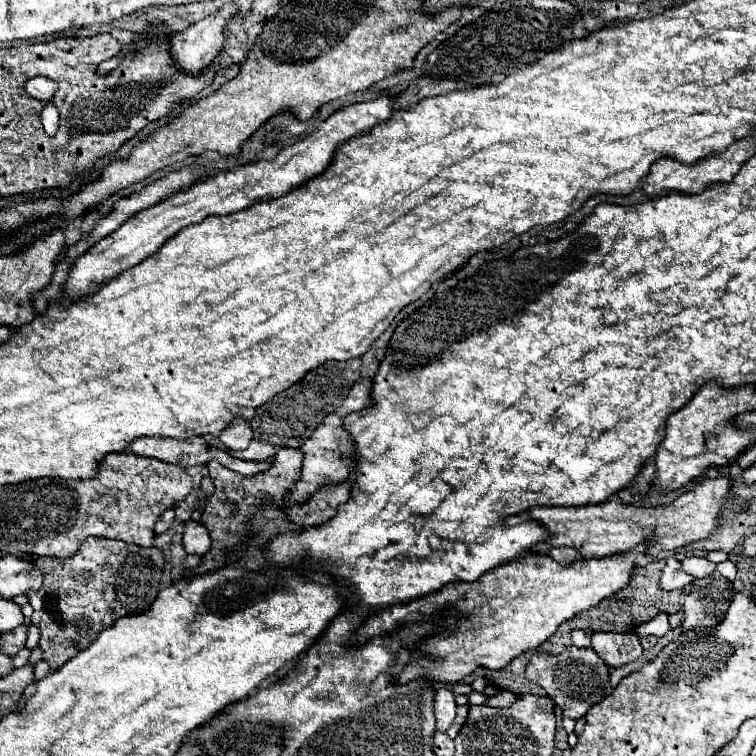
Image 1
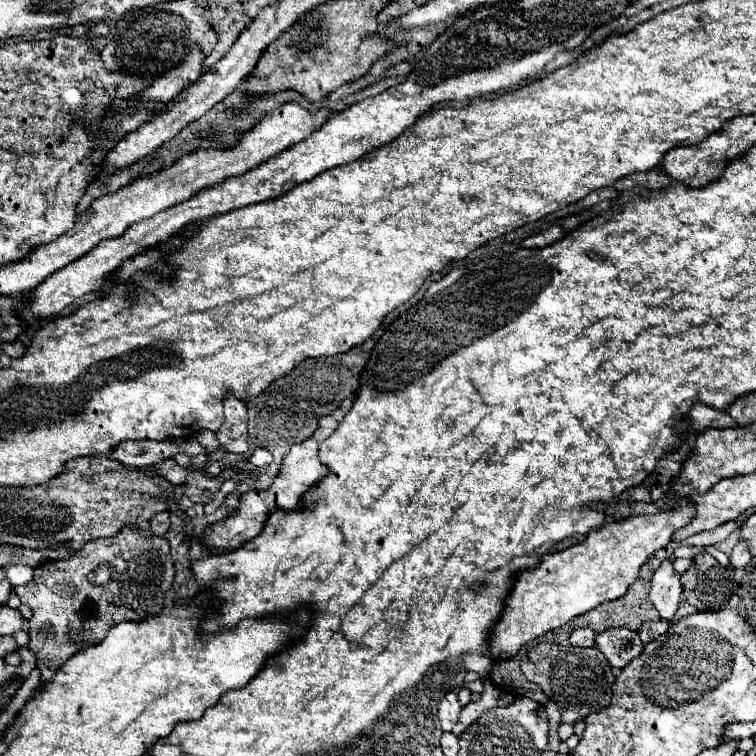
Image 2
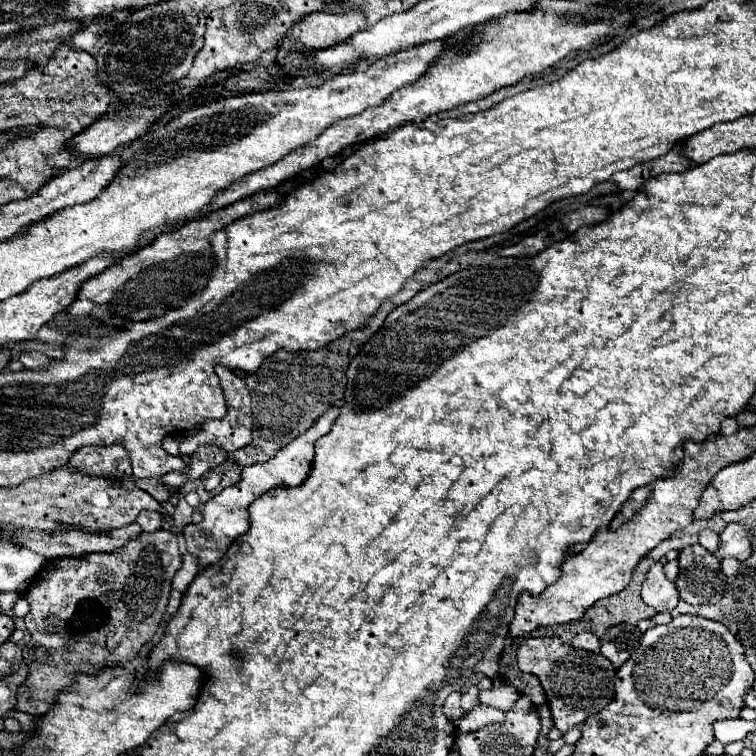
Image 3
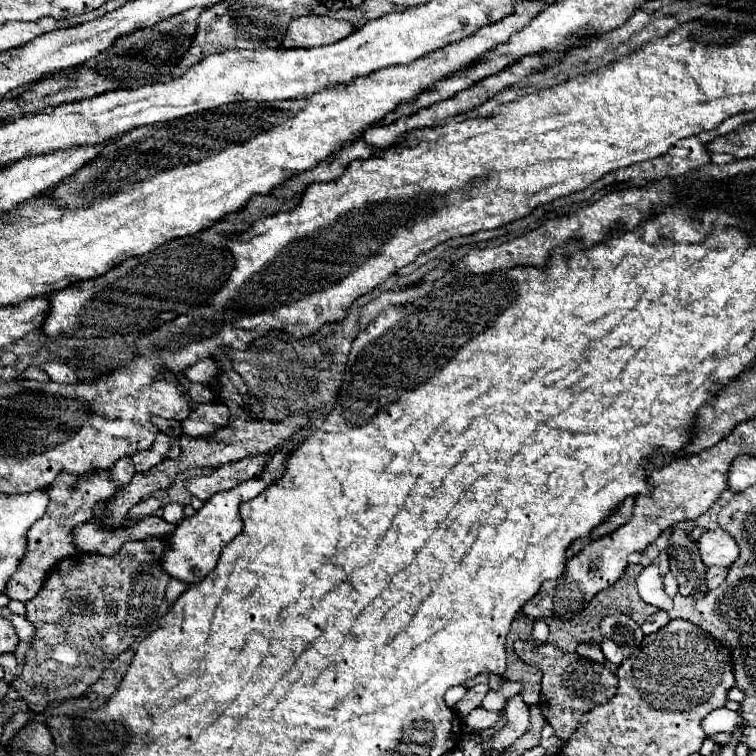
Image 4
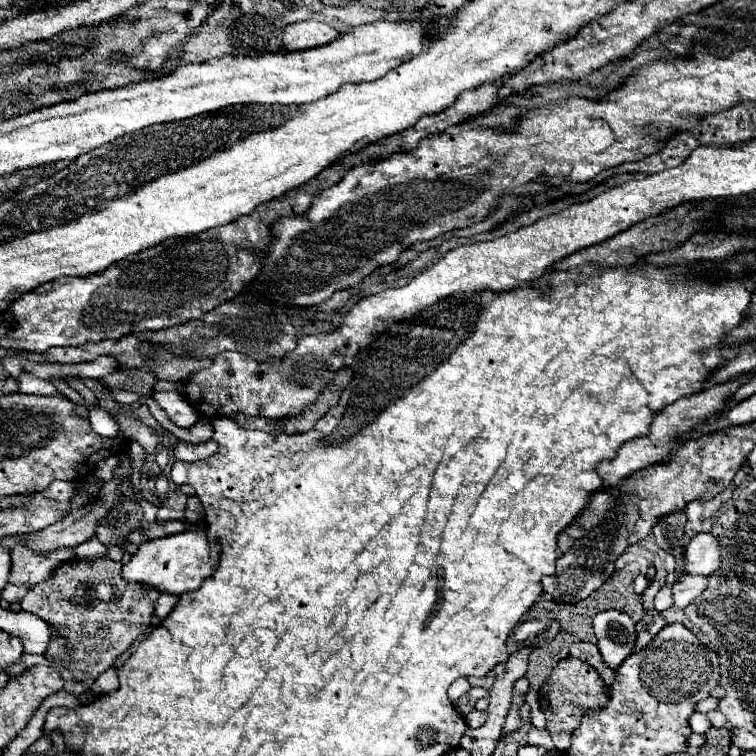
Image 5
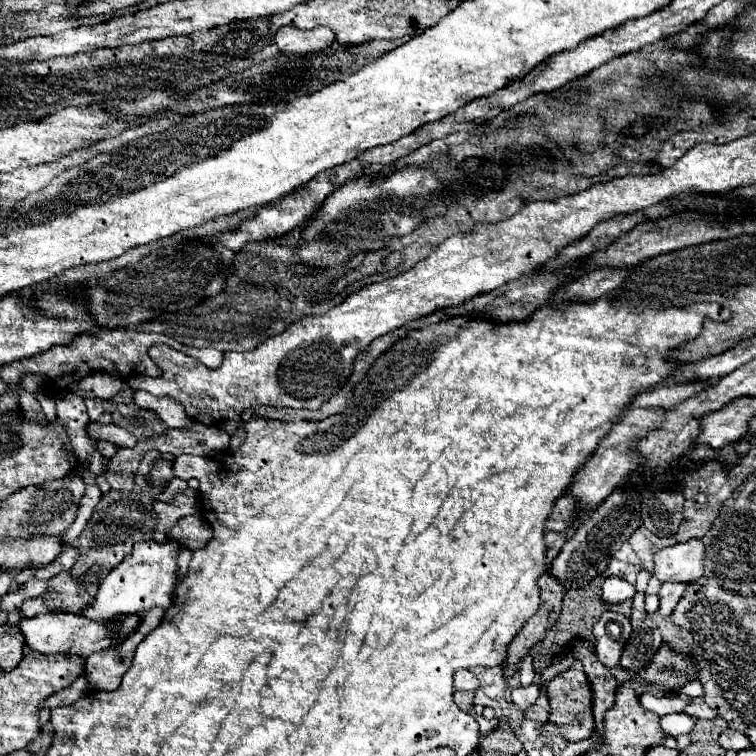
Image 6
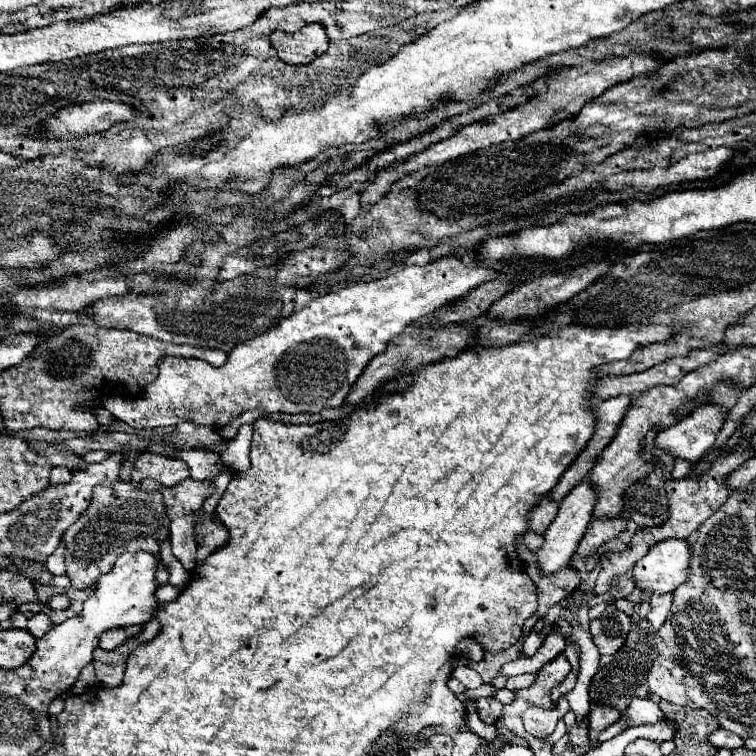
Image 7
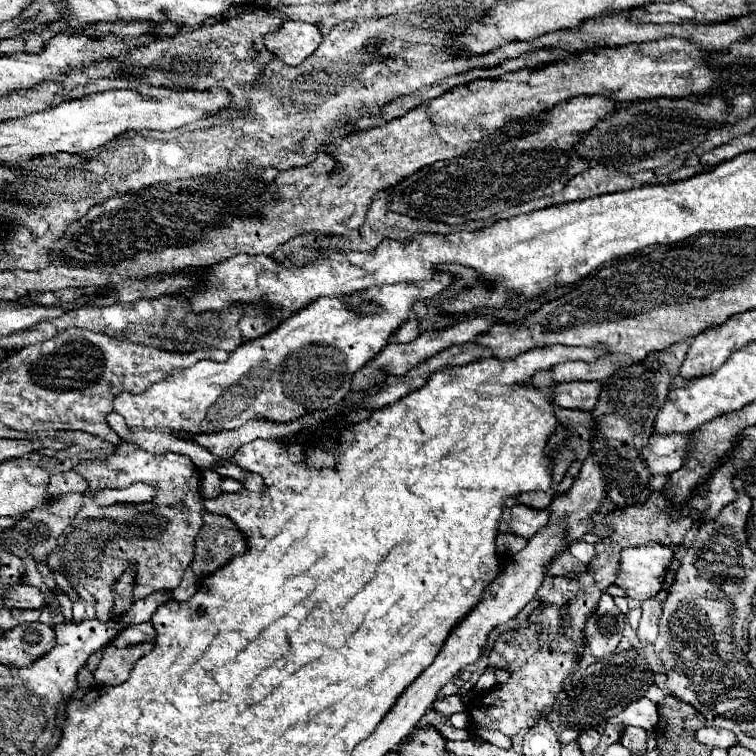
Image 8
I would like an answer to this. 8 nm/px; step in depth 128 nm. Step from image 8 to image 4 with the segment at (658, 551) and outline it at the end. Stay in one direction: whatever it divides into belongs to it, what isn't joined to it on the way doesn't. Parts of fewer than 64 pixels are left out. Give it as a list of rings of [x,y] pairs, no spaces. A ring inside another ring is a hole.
[[[722,528],[704,532],[696,544],[706,566],[732,566],[732,562],[740,554],[736,540]]]

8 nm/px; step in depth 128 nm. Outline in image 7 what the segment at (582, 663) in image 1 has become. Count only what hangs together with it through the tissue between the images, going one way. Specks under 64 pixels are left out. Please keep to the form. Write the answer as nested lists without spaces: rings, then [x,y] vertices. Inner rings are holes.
[[[570,670],[570,674],[568,674],[556,688],[552,688],[552,702],[554,702],[554,704],[558,704],[558,700],[560,700],[562,696],[566,696],[566,694],[574,688],[576,676],[578,676],[578,672],[576,672],[576,670]],[[582,720],[578,724],[574,724],[570,728],[570,742],[572,744],[590,744],[590,738],[588,738],[588,724]]]

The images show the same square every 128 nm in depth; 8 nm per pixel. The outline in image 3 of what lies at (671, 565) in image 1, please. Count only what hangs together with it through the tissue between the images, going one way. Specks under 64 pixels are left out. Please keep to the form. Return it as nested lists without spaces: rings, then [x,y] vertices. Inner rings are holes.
[[[656,562],[648,572],[648,578],[642,586],[642,600],[652,606],[656,612],[672,612],[678,604],[676,584],[670,582],[664,574],[664,566]]]

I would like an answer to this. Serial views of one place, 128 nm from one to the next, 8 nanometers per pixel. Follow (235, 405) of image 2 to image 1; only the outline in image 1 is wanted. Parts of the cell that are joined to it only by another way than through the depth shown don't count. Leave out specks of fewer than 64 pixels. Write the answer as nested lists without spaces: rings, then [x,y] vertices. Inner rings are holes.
[[[238,418],[236,422],[232,422],[224,432],[222,432],[222,442],[230,448],[230,450],[244,450],[252,440],[252,430],[250,426]]]

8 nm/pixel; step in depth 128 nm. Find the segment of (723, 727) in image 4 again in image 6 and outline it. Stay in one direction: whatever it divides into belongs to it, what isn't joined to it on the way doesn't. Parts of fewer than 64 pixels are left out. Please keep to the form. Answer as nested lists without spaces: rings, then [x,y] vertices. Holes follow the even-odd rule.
[[[670,714],[662,718],[662,730],[668,732],[672,738],[692,732],[694,724],[696,724],[696,718],[690,714]]]

